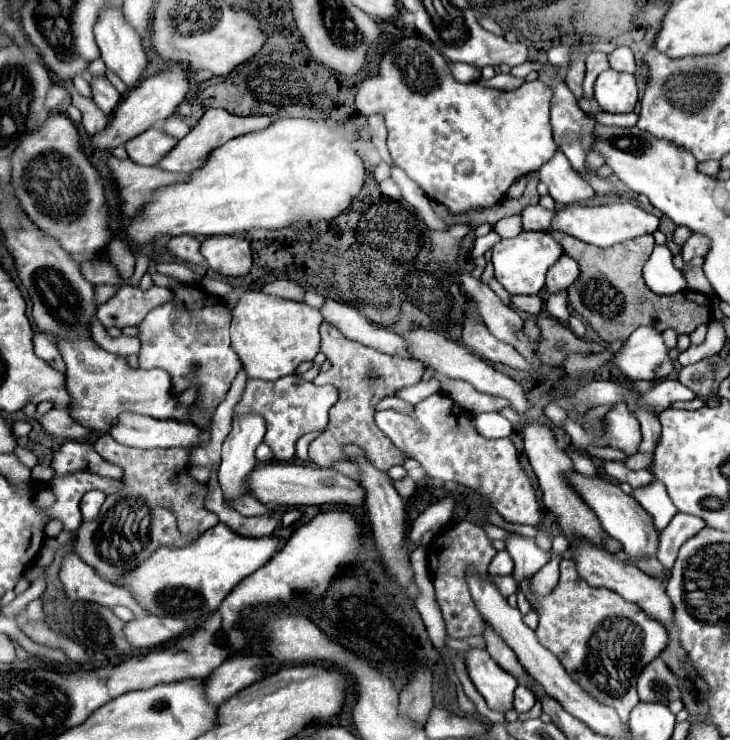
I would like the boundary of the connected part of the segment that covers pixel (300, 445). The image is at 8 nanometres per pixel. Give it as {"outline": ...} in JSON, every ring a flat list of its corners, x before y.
{"outline":[[314,433,302,437,302,439,296,443,296,459,298,459,298,461,308,461,308,443,310,443,312,439,314,439]]}

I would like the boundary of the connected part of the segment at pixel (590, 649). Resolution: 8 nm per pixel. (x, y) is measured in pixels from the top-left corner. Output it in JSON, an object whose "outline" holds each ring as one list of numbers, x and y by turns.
{"outline":[[572,559,560,561,560,581,552,593,544,597,532,593,528,579,520,583,520,589,540,615,538,641,560,659,566,673,596,701,612,705,616,711,630,711,640,701,634,681,642,667,666,647,666,629,618,593,606,587,590,587,578,577]]}

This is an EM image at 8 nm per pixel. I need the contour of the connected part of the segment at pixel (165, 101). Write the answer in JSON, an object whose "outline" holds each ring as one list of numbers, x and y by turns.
{"outline":[[180,63,170,65,168,69,164,69,162,73,142,81,138,87,130,89,124,99,118,103,118,107,114,109,114,113,110,115,108,125,90,137,90,147,92,151,106,151,106,149,114,149,118,145,124,145,126,141,130,141,132,137,140,135,142,131,154,127,158,121,168,119,174,109,178,107,178,103,184,99,186,91,188,91,188,81,186,81,186,73,188,69]]}

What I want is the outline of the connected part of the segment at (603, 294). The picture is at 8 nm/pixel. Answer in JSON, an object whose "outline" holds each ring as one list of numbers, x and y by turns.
{"outline":[[552,231,552,237,562,245,564,253,580,265,582,277,578,277,568,287,568,301,572,309,592,325,602,341,626,343,630,333,640,325,652,325,658,331,672,327,678,333,692,333,700,323,708,323,712,319,708,297,702,293,682,291,662,297,648,289,642,279,642,267,654,249,652,235,614,245,614,249,598,249,594,245,586,245,584,241,578,241,576,237,570,237,562,231]]}

